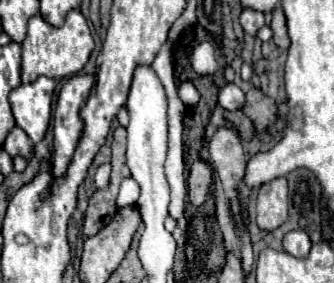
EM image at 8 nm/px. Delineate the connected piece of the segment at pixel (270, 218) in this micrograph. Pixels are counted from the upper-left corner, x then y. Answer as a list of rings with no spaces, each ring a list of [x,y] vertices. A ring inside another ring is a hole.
[[[280,177],[264,184],[256,200],[256,222],[260,230],[276,230],[288,218],[288,183]]]

